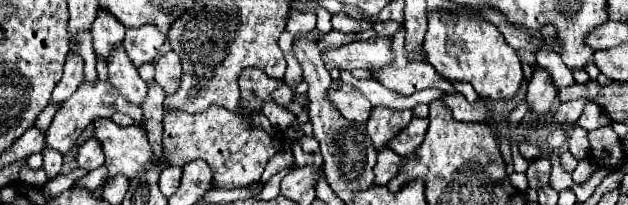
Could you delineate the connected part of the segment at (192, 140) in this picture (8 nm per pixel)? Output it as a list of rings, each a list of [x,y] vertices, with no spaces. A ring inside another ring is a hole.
[[[255,68],[243,70],[239,76],[241,96],[249,100],[239,116],[231,114],[223,106],[211,106],[203,114],[189,114],[183,110],[167,110],[163,118],[163,154],[171,166],[183,166],[191,160],[205,160],[213,170],[213,188],[245,188],[261,180],[267,160],[281,148],[283,134],[263,114],[261,104],[271,100],[271,92],[277,90],[283,80],[267,78]]]

